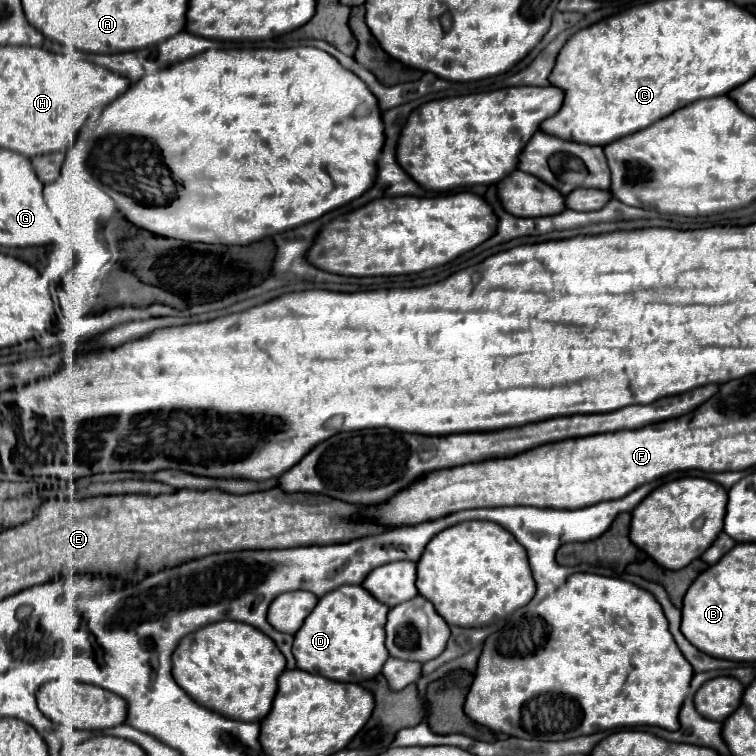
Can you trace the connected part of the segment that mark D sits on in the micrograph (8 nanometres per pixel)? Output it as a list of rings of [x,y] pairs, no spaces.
[[[340,586],[334,592],[322,596],[304,626],[294,638],[294,658],[300,670],[338,680],[338,682],[362,682],[380,674],[382,664],[388,658],[384,646],[384,624],[388,606],[380,604],[362,586]]]

